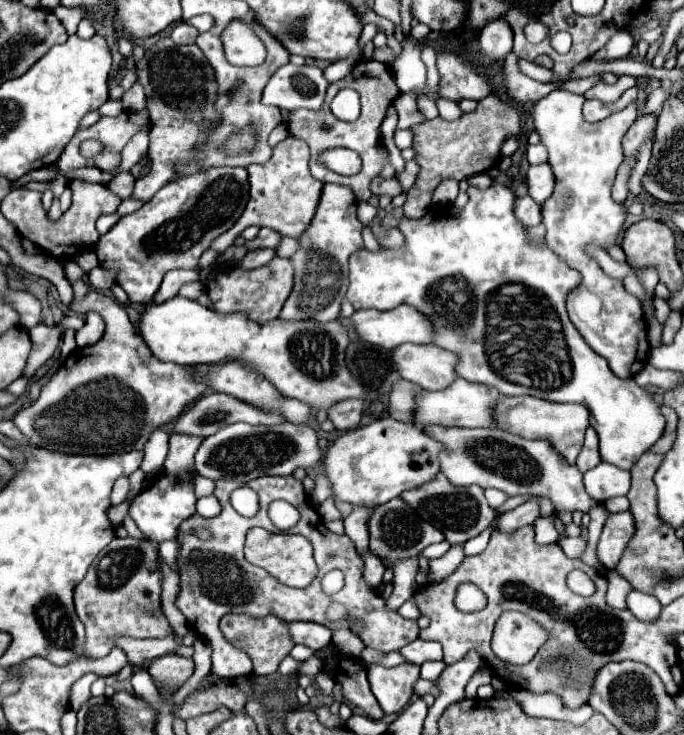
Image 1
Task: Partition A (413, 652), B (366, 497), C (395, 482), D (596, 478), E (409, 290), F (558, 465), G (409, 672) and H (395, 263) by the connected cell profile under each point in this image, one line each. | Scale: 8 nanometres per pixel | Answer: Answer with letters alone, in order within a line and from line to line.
A
B C
D
E H
F
G

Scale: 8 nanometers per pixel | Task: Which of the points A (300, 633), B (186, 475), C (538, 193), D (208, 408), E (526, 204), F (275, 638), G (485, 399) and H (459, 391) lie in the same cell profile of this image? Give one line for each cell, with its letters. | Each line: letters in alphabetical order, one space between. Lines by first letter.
A
B
C
D
E
F
G H

